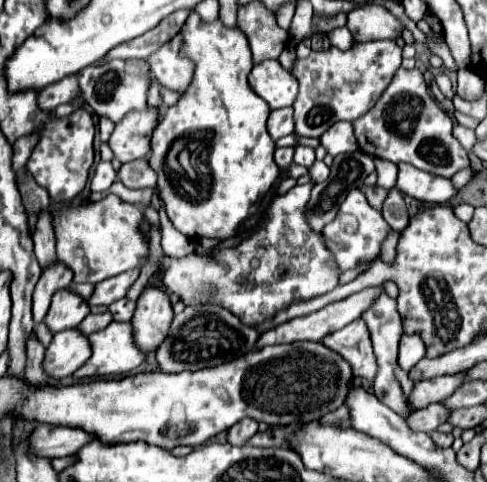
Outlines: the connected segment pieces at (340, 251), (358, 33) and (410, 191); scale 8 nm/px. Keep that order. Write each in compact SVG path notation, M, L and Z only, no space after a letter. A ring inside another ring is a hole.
M355 189L347 195L347 199L343 201L337 217L323 229L323 237L327 247L331 247L335 261L339 263L339 269L351 269L355 267L359 261L373 261L379 257L379 247L381 241L387 237L389 233L389 225L383 219L383 215L379 211L375 211L373 207L369 207L365 193L361 189Z
M367 5L347 15L347 29L357 43L401 37L403 23L381 5Z
M399 163L397 189L419 201L429 203L445 203L455 195L455 187L449 179L421 171L411 163Z

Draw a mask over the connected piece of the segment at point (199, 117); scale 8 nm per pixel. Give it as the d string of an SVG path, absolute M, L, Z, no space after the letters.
M191 13L181 27L181 39L181 55L195 63L195 77L179 101L165 111L163 121L155 129L149 163L159 175L157 187L161 189L161 199L175 229L193 241L201 237L229 239L237 233L237 227L257 211L259 201L279 175L273 159L275 143L265 127L271 109L247 83L253 59L249 41L241 29L225 27L221 19L205 23L197 13Z

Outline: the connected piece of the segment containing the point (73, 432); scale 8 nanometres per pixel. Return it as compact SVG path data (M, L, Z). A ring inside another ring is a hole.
M37 425L35 431L29 435L31 453L37 457L67 457L73 455L73 451L79 451L83 443L89 443L93 437L89 433L83 433L81 429L71 427L53 427L53 425Z

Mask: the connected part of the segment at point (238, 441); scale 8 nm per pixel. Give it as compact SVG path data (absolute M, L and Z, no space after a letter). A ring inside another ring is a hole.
M241 419L239 423L235 423L229 429L229 441L233 445L243 445L249 437L253 437L257 433L257 421L255 419Z

